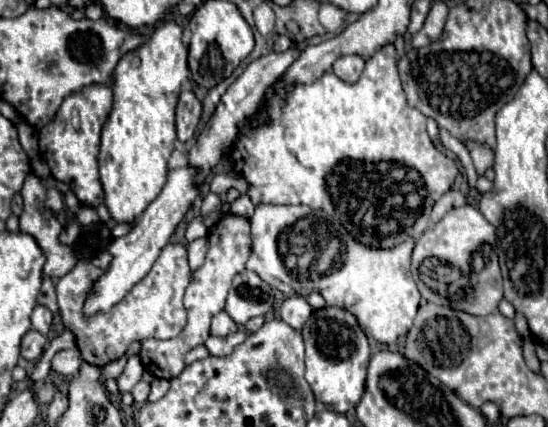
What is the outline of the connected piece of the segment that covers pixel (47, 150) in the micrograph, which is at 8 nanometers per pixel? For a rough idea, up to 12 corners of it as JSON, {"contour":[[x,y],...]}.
{"contour":[[110,85],[66,97],[38,133],[52,177],[86,207],[104,201],[100,131]]}

